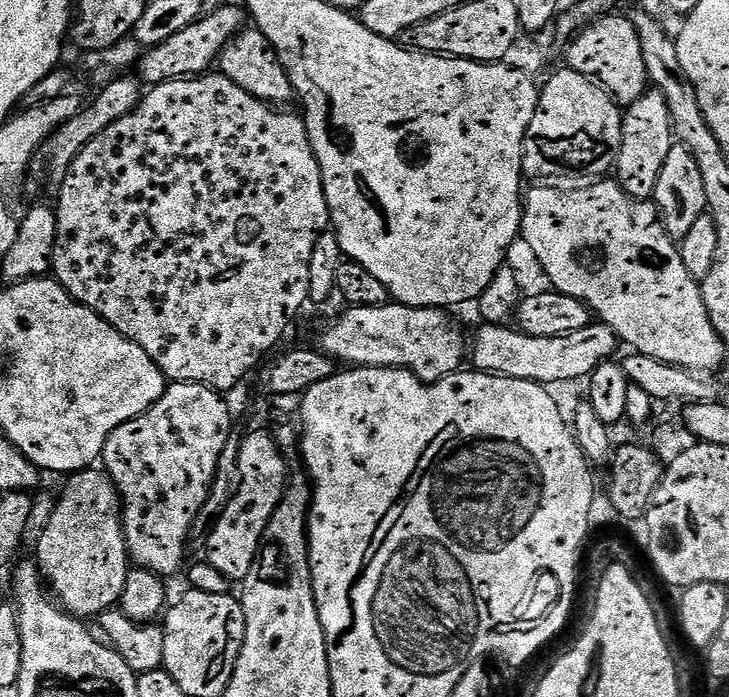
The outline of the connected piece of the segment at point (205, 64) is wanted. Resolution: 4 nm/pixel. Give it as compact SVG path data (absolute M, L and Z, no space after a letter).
M219 5L210 15L196 20L185 30L172 34L157 47L143 53L138 62L139 77L150 86L160 84L170 79L183 79L193 75L201 75L217 61L221 49L233 36L243 29L246 22L246 12L243 7Z

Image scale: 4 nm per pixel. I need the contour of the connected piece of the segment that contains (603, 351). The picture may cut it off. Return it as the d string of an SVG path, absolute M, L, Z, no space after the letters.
M599 322L574 330L574 334L554 338L534 338L512 326L481 323L479 327L476 341L470 344L470 364L475 371L491 372L494 376L509 376L545 386L564 384L567 380L583 381L601 362L617 355L615 330Z

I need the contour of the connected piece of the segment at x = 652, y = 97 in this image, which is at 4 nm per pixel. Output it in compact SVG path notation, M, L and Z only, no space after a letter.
M649 90L633 104L627 105L622 115L622 146L620 153L616 155L615 179L635 200L652 200L656 195L658 174L662 174L662 166L666 166L666 156L670 154L674 143L672 119L666 98L657 90Z

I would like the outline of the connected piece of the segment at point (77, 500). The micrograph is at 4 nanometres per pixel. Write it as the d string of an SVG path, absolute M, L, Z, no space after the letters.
M93 466L85 468L82 472L71 473L67 480L68 489L65 490L64 497L55 501L53 513L50 514L39 540L35 541L34 563L47 587L54 593L55 599L67 611L81 618L96 618L106 609L119 605L120 595L126 586L126 578L130 571L128 547L124 541L122 501L112 477L99 467Z

